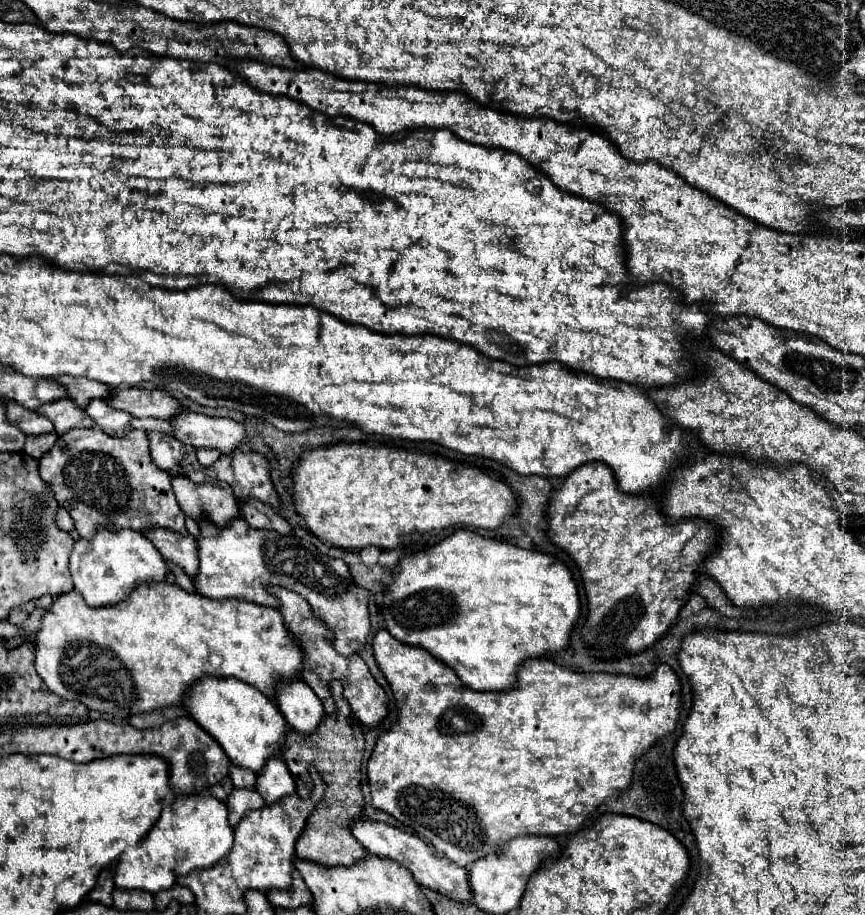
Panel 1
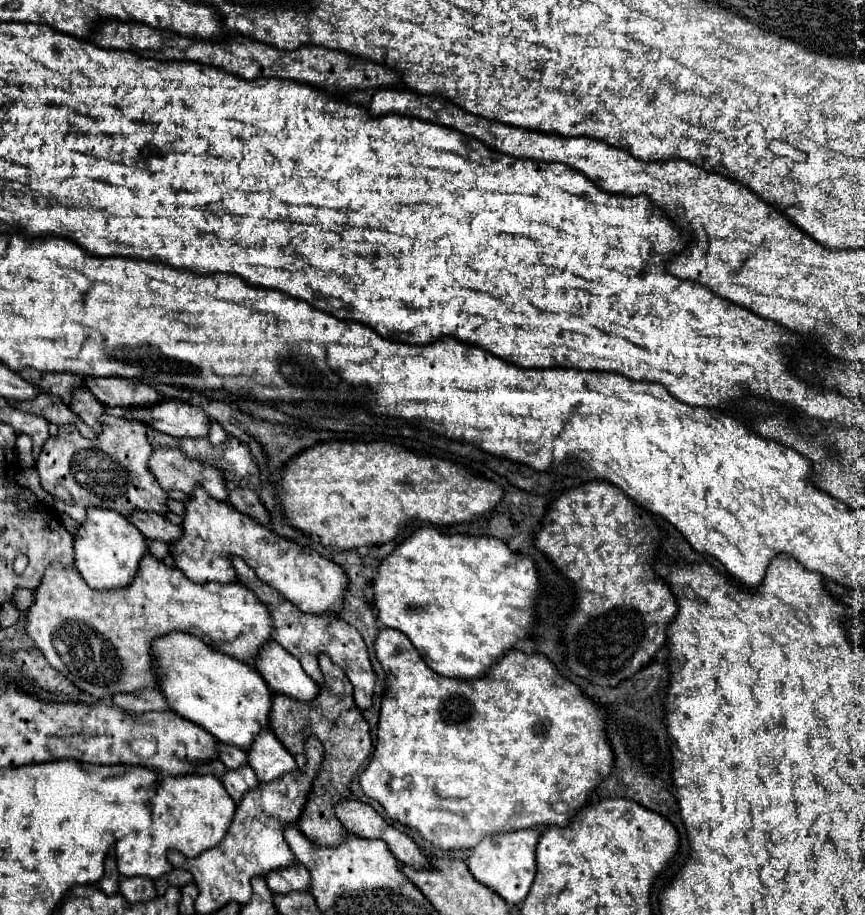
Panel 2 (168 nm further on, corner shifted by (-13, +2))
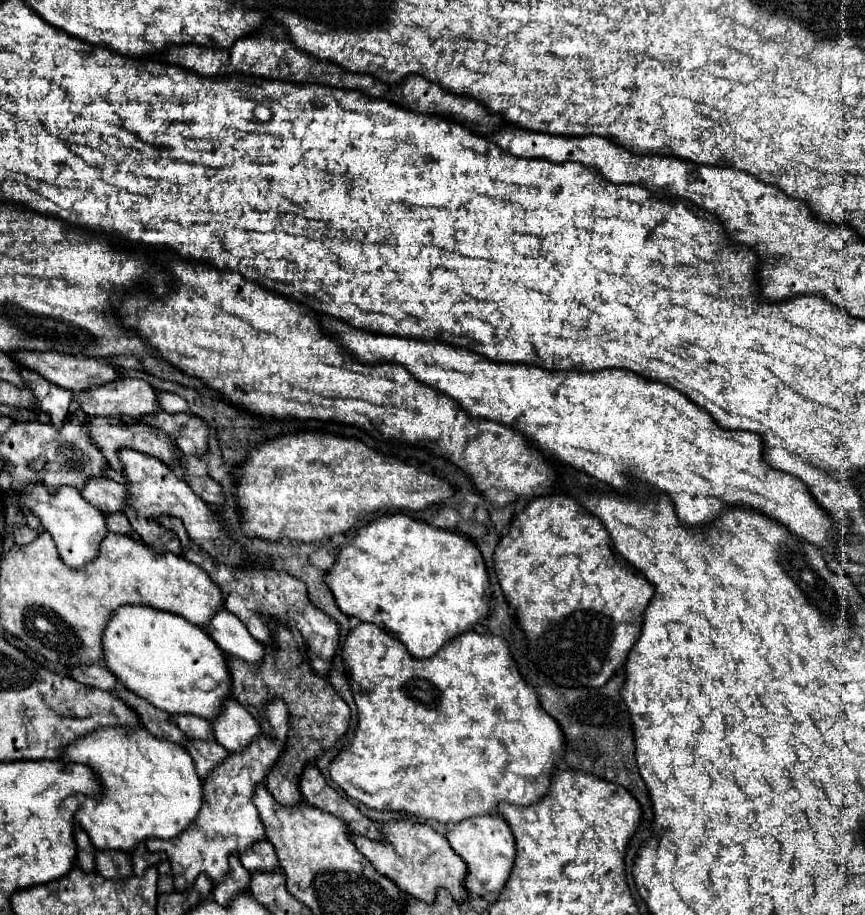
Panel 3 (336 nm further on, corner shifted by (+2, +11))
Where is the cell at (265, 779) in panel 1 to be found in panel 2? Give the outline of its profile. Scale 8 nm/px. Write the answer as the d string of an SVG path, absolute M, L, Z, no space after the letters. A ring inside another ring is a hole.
M264 730L256 738L256 746L252 746L252 750L248 752L248 764L252 766L260 782L274 782L282 778L282 774L296 770L292 754L282 746L272 730Z

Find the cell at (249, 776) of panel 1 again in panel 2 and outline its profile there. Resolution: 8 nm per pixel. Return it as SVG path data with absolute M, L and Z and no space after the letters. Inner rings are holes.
M220 744L220 760L226 764L226 768L234 770L244 764L248 764L248 754L244 750L238 750L228 744Z

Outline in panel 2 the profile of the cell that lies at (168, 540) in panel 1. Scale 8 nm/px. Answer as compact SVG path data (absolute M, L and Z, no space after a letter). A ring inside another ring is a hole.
M136 512L130 516L130 522L148 538L148 540L162 540L162 542L176 542L182 536L182 526L172 524L168 518L160 514Z

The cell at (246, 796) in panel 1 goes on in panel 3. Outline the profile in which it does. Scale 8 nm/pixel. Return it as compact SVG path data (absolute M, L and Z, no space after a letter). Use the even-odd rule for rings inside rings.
M189 739L185 749L193 757L199 777L207 777L207 773L211 773L229 753L217 741L201 741L201 739Z

